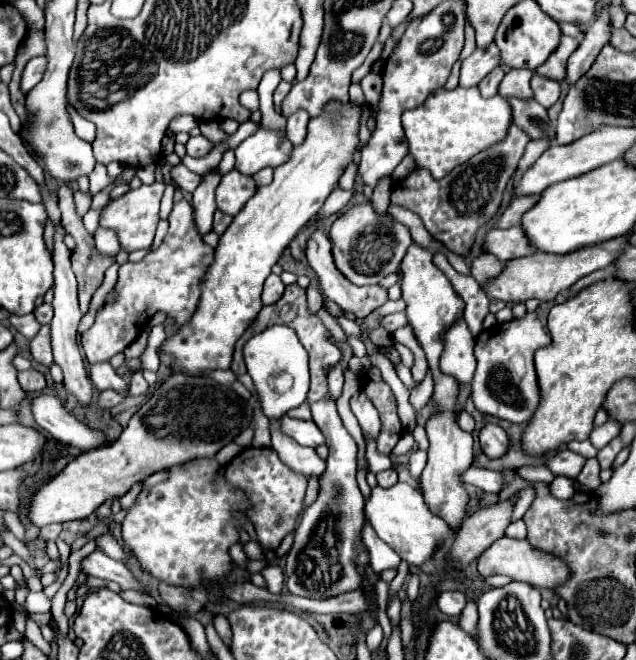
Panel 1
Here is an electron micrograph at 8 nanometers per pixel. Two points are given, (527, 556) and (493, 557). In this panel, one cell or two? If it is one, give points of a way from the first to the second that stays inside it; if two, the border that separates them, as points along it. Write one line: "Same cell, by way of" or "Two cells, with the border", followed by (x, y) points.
Same cell, by way of (510, 553)

